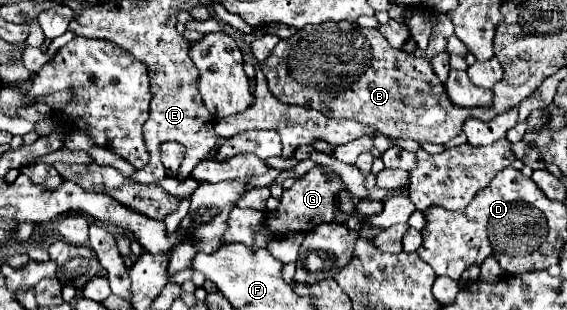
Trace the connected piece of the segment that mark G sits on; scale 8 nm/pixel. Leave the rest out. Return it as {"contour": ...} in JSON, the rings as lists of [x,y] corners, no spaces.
{"contour":[[[312,167],[310,173],[296,179],[294,185],[282,193],[278,211],[266,213],[266,221],[268,221],[268,229],[270,229],[272,237],[294,233],[294,231],[310,231],[312,227],[316,227],[324,221],[332,221],[334,213],[338,209],[336,193],[342,189],[346,189],[346,185],[342,183],[342,179],[336,173],[326,173],[320,167]]]}

